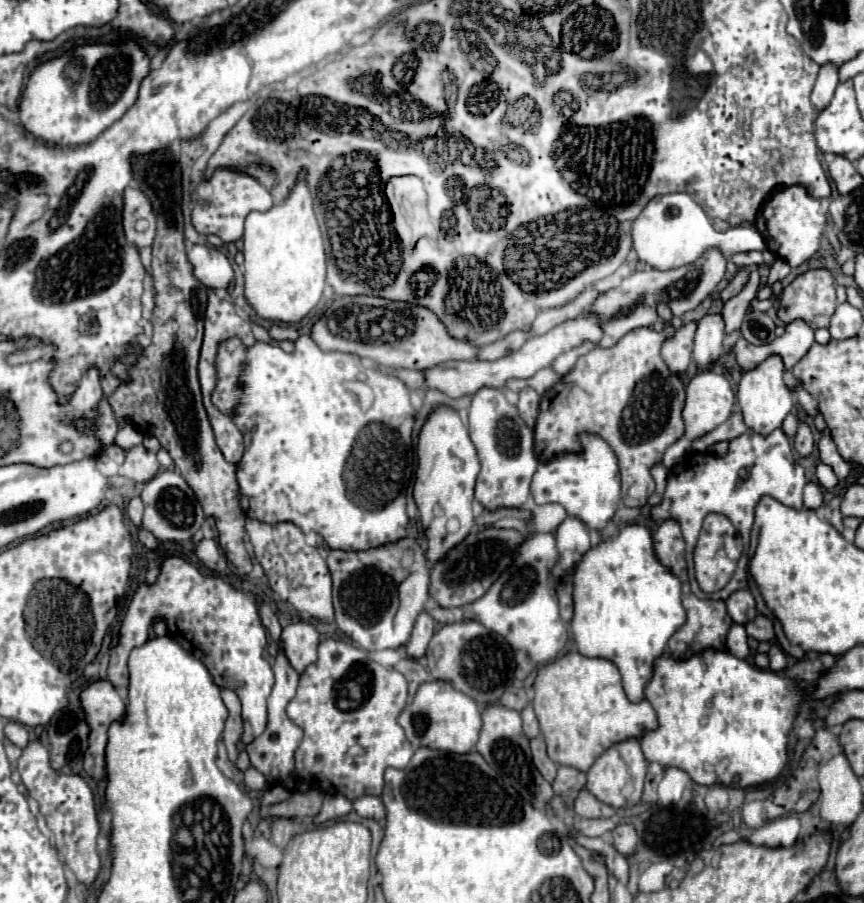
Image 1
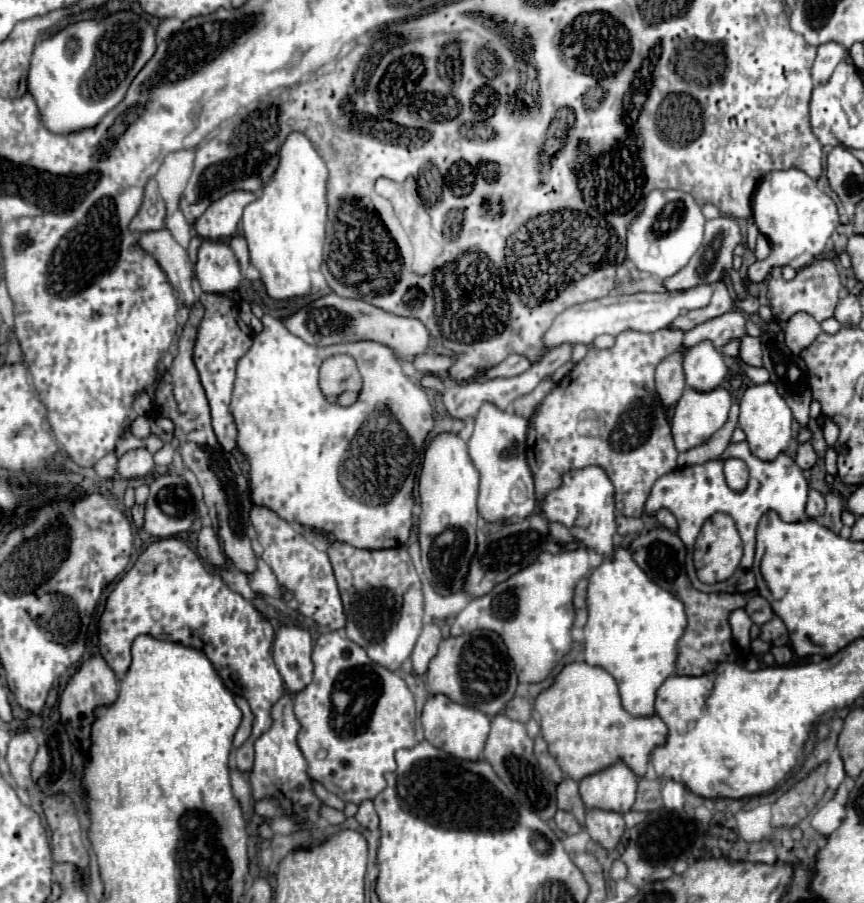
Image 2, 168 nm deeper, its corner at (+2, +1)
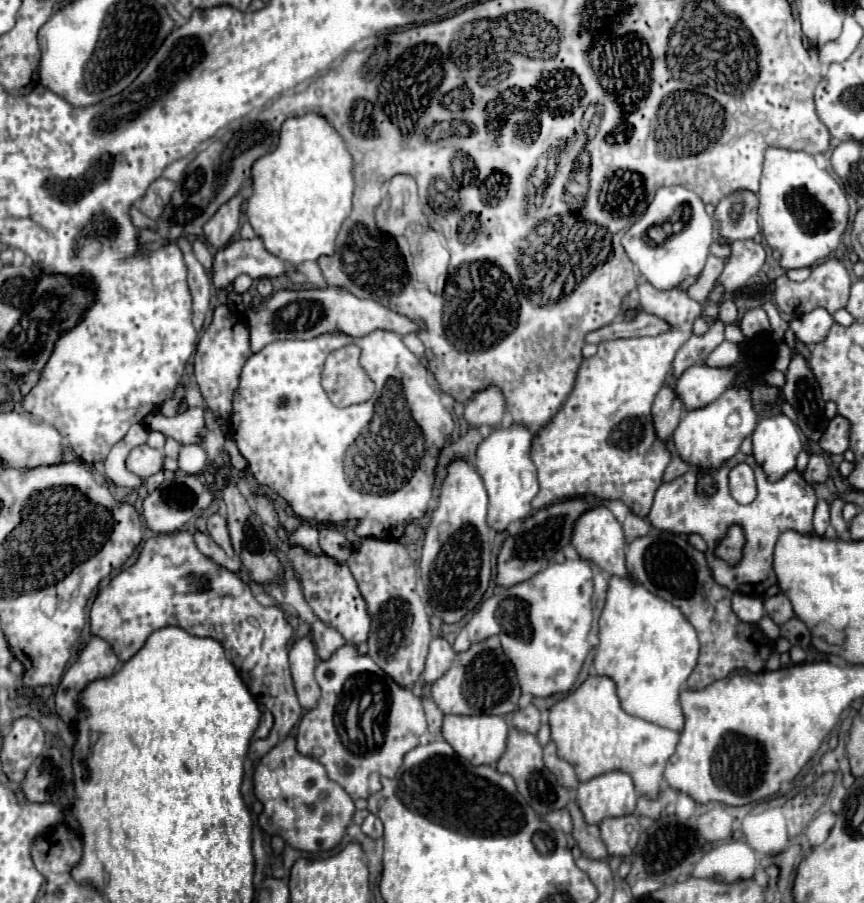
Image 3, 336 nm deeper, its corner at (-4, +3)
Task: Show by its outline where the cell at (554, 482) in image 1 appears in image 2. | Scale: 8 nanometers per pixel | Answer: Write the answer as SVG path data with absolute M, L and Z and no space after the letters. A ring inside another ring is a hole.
M590 465L578 471L562 475L562 485L546 493L540 501L540 511L548 521L564 523L572 535L586 547L600 555L612 555L612 535L616 533L614 523L614 485L606 477L606 471L598 465Z

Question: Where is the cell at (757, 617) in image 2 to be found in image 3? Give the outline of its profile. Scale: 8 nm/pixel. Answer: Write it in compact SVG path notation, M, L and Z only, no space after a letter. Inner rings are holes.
M778 593L770 599L764 601L764 611L766 615L770 615L776 623L784 625L788 619L794 617L794 611L792 611L792 603L788 601L788 597L784 593ZM780 615L780 617L778 617Z

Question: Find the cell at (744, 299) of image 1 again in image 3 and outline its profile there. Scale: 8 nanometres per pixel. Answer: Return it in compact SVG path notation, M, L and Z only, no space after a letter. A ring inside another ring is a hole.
M714 321L708 329L708 333L696 337L692 335L676 353L674 361L672 361L672 373L674 377L680 377L688 367L702 363L706 359L708 353L712 353L720 343L724 341L724 323L722 321Z

